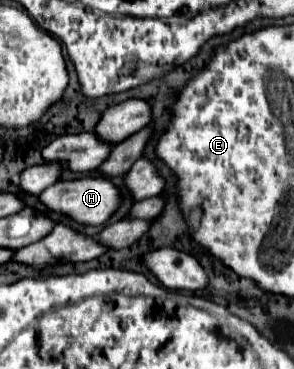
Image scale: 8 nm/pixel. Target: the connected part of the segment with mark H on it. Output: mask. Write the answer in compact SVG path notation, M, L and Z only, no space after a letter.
M91 175L91 177L71 179L71 181L59 181L51 187L47 187L39 195L39 201L49 211L61 213L79 225L103 225L111 217L111 213L119 207L121 195L119 195L119 189L109 179L105 179L101 175Z

